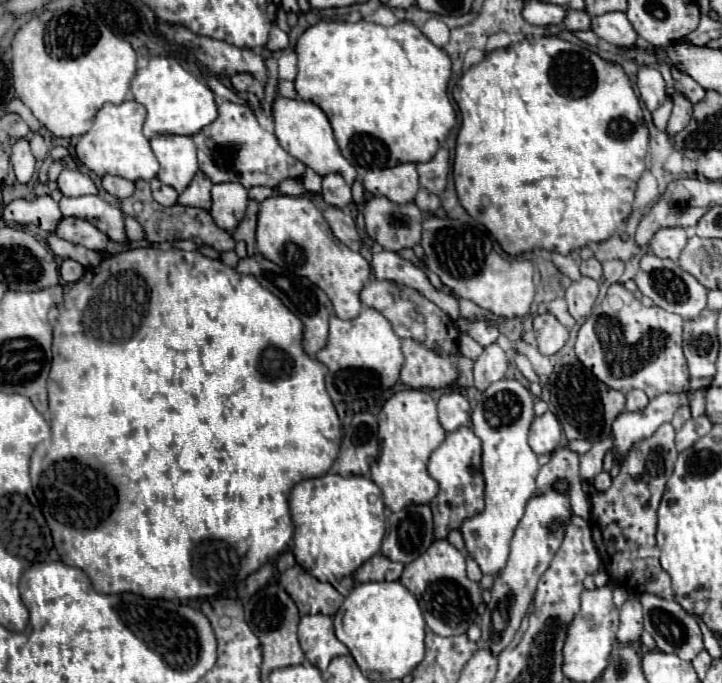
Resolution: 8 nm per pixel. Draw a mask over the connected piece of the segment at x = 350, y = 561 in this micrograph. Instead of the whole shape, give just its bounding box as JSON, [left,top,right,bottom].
[289,475,385,585]

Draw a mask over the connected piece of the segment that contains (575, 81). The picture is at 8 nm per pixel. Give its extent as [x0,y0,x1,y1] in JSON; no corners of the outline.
[453,37,649,255]

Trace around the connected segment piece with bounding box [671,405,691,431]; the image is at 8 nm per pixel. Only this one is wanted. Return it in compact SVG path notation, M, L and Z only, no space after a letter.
M681 405L681 407L675 411L675 417L673 417L673 421L671 421L671 425L675 427L675 431L679 431L681 425L683 425L689 417L691 417L691 409L689 409L689 405Z

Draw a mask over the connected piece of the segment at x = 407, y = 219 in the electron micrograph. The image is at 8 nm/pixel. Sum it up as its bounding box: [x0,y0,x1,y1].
[363,197,423,251]

